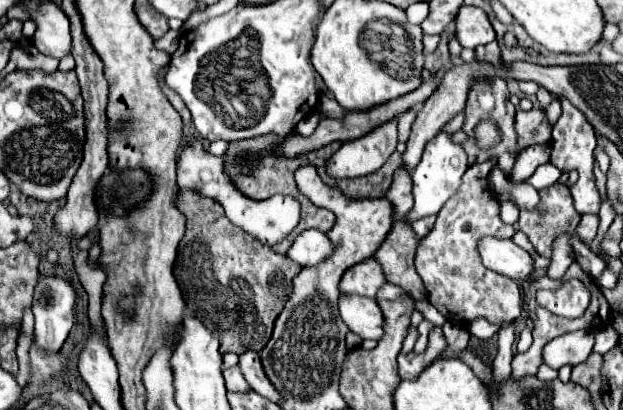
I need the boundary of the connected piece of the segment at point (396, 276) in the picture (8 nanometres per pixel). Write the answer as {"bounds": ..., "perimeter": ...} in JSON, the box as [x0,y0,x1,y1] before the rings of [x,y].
{"bounds":[373,221,427,301],"perimeter":[[[397,221],[381,247],[373,253],[373,259],[383,267],[387,283],[403,287],[415,301],[427,301],[427,291],[423,291],[423,281],[419,279],[413,259],[419,239],[409,225]]]}

